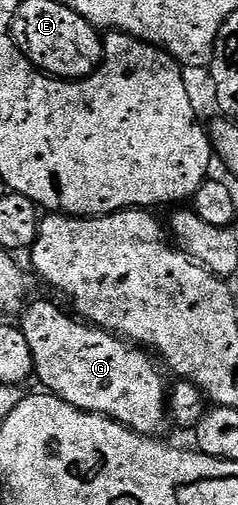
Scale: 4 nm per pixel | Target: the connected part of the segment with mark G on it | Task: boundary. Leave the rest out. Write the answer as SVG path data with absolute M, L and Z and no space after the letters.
M32 300L22 310L21 328L29 339L29 351L33 351L34 376L44 390L60 397L65 403L86 413L99 413L102 417L121 423L126 429L144 435L159 435L163 424L169 421L169 381L163 378L160 362L148 350L117 337L106 329L96 329L74 316L66 317L51 301Z

